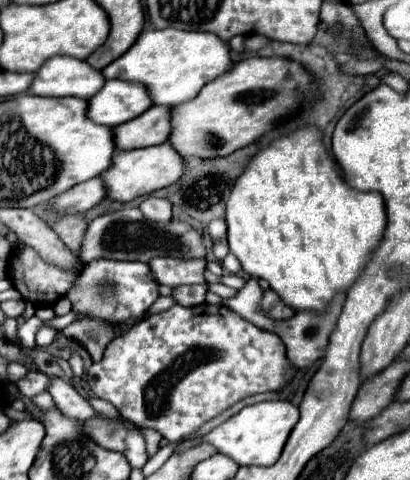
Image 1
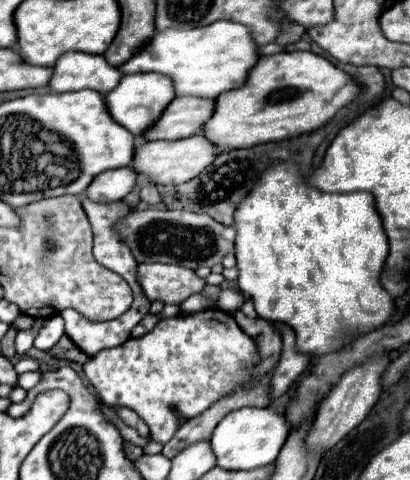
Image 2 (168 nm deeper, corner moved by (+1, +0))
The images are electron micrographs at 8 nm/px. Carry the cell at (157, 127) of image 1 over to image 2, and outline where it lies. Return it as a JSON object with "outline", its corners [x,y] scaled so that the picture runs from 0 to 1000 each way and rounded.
{"outline":[[[444,200],[424,204],[400,229],[400,242],[351,275],[351,292],[439,292],[488,275],[493,258],[512,246],[522,208]]]}

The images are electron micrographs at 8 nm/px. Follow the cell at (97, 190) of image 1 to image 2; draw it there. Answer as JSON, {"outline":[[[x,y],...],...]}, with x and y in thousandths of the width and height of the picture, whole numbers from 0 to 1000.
{"outline":[[[283,350],[234,367],[234,375],[224,375],[224,383],[210,392],[200,408],[234,421],[278,421],[298,417],[327,383],[332,363],[322,358],[322,350]]]}

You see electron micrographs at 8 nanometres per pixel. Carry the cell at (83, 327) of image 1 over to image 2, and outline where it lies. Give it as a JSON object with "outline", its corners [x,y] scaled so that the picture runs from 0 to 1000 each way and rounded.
{"outline":[[[161,696],[141,708],[141,717],[122,729],[127,742],[137,746],[156,746],[156,750],[176,750],[176,754],[190,754],[190,758],[210,758],[215,754],[215,738],[200,733]]]}

